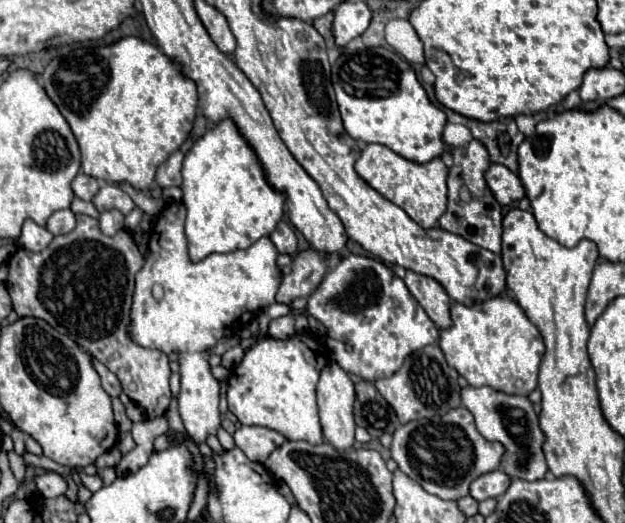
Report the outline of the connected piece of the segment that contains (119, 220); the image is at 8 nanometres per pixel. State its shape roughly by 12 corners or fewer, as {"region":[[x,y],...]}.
{"region":[[115,209],[99,217],[101,231],[115,235],[123,229],[123,215]]}

